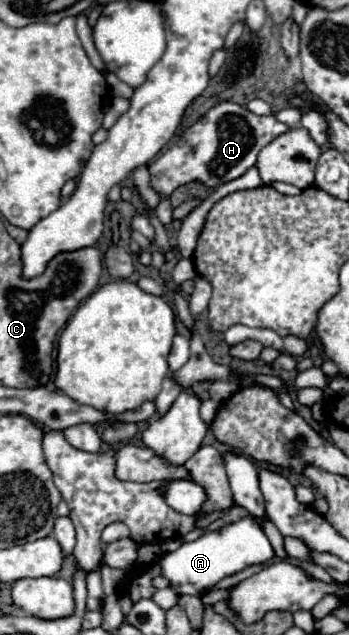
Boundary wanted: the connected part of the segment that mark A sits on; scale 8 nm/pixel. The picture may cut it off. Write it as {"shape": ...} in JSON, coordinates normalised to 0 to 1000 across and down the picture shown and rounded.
{"shape":[[[719,814],[691,817],[679,824],[656,824],[639,833],[616,839],[593,839],[570,846],[564,852],[524,855],[507,868],[461,874],[456,890],[467,896],[467,909],[490,915],[490,924],[513,937],[559,937],[582,940],[593,931],[605,931],[639,909],[656,909],[668,902],[696,899],[702,893],[759,887],[788,874],[771,849],[748,836],[742,824]]]}

